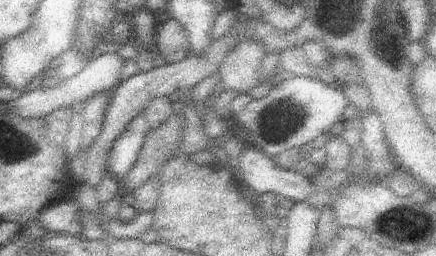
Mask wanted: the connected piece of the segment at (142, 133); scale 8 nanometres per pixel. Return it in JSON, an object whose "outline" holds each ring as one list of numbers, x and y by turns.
{"outline":[[142,110,120,133,120,137,112,144,107,163,107,173,117,181,128,175,134,165,144,139,148,133,144,111]]}

